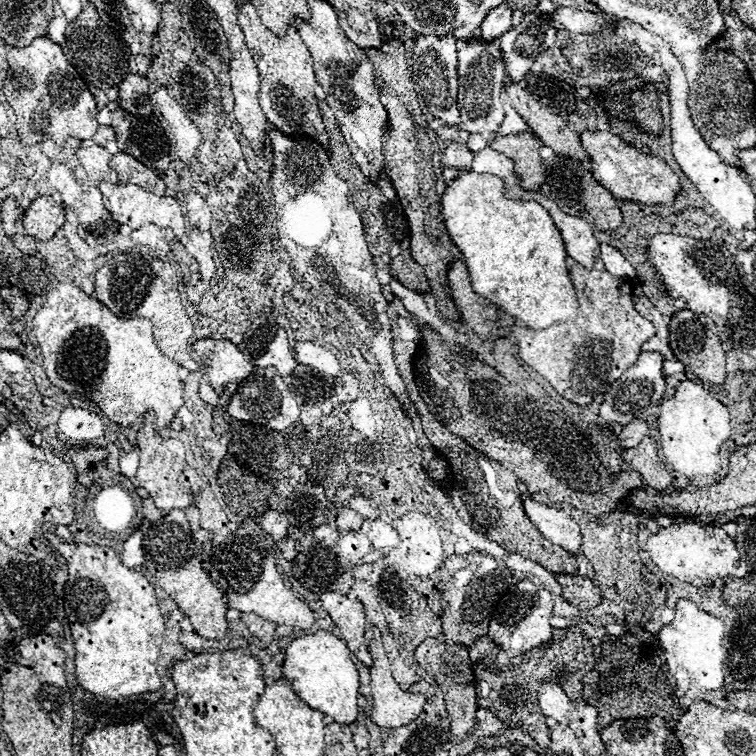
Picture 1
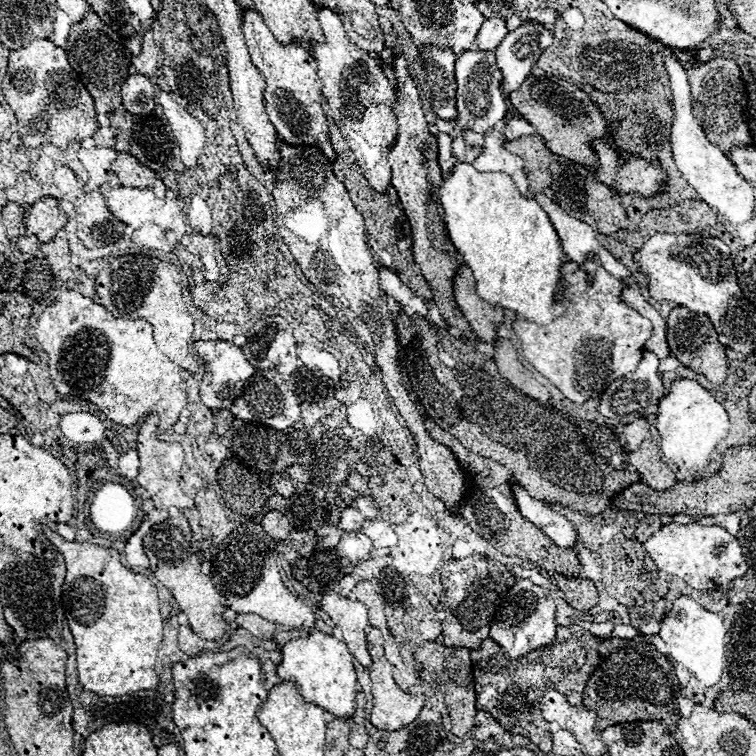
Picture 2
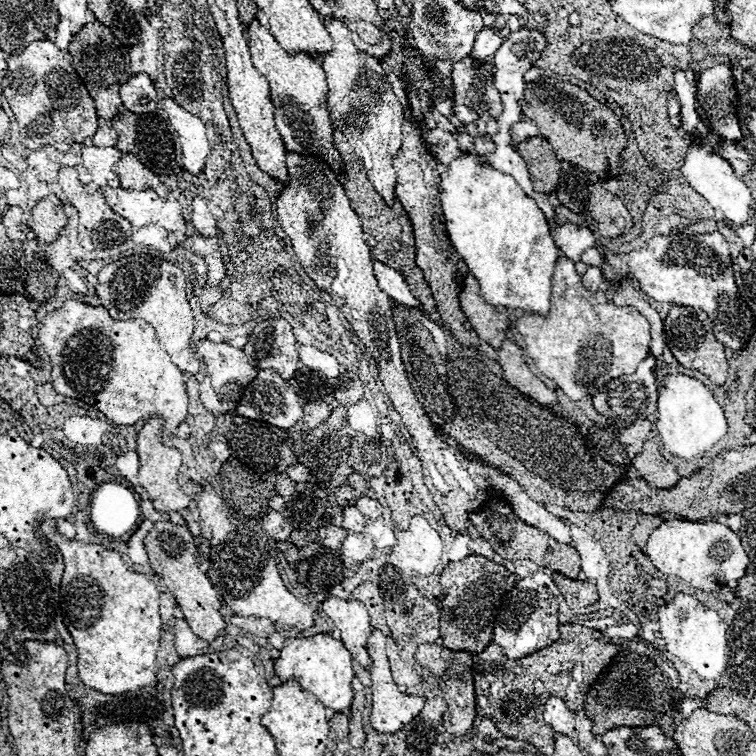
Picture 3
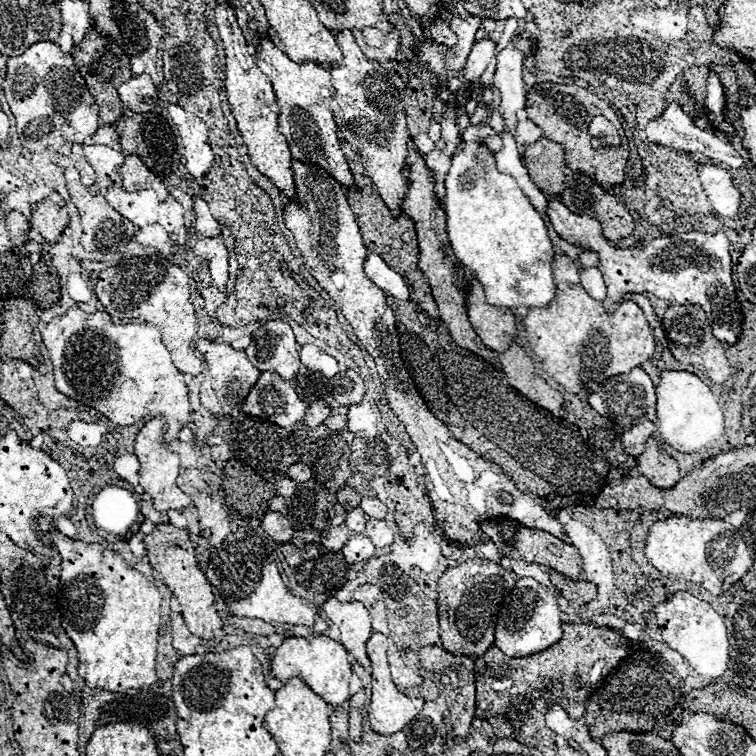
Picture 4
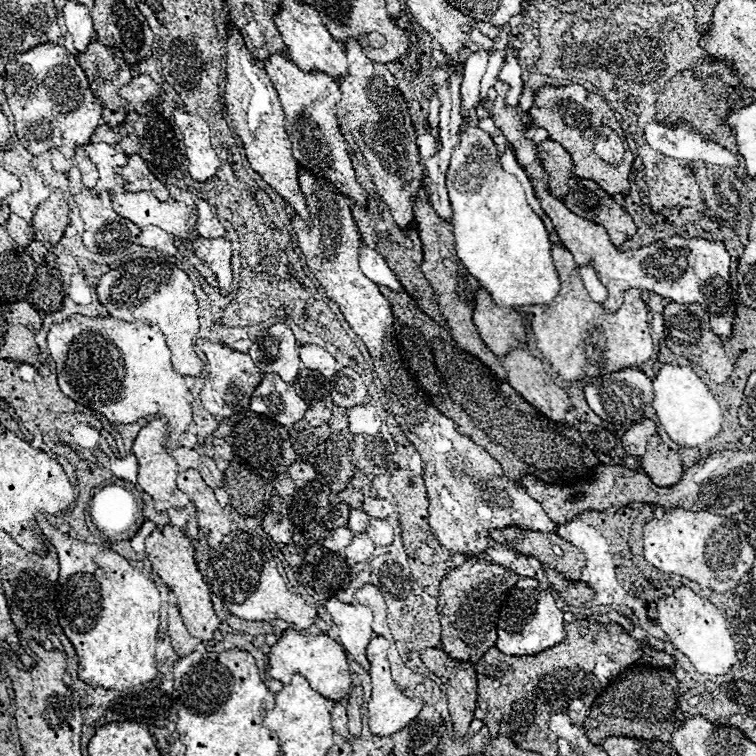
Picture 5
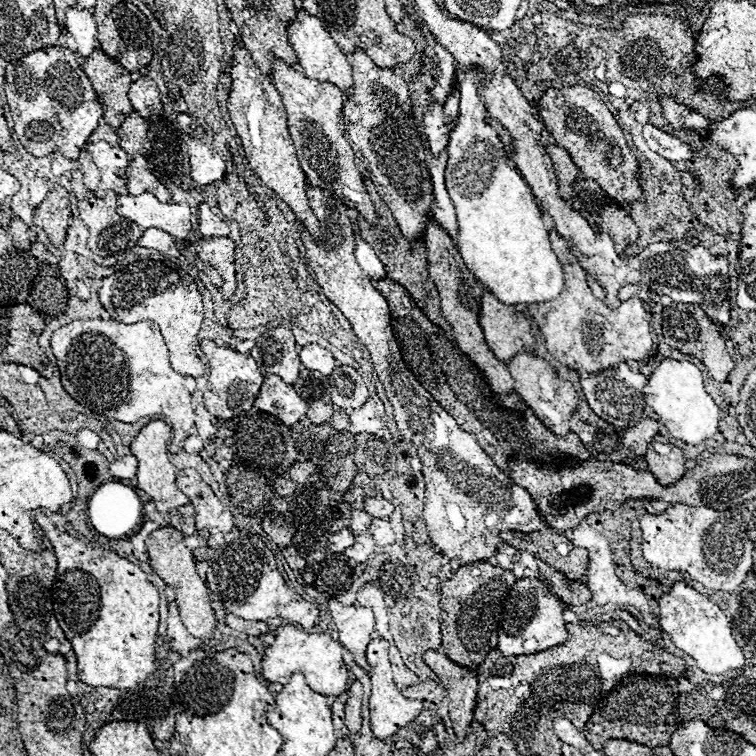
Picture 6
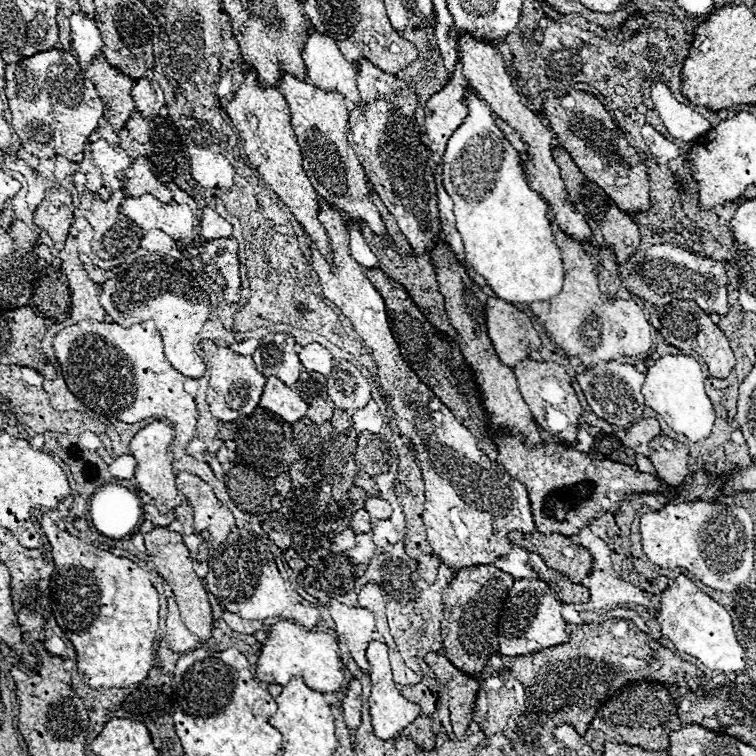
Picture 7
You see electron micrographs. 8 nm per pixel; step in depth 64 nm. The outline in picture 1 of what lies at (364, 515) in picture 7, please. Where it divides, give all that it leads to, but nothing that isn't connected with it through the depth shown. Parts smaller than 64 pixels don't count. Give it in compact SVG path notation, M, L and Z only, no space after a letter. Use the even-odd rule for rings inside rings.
M342 508L338 512L338 516L336 516L336 526L340 530L354 530L354 532L358 532L362 522L364 522L364 518L356 510L352 510L352 508Z

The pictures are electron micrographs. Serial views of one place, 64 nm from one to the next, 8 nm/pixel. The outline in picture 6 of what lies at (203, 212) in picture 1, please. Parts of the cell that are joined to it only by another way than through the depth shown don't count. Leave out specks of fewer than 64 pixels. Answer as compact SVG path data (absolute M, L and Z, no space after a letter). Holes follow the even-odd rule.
M200 204L198 208L200 216L200 234L202 238L216 238L216 234L230 234L230 228L224 220L220 220L208 204Z

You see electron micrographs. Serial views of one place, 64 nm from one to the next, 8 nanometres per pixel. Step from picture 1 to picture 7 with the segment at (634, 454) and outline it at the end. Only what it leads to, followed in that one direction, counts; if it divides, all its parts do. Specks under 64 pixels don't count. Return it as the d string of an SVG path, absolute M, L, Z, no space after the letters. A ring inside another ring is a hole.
M656 436L650 442L650 456L656 474L668 486L680 486L690 474L688 470L688 446L668 436Z

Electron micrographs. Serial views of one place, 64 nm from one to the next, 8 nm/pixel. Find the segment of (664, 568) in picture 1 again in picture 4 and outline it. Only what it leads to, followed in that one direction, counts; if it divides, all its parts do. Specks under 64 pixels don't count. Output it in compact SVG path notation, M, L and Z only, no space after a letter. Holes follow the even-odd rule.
M672 514L670 518L656 520L650 526L644 556L662 574L674 574L688 582L700 584L708 592L728 590L754 564L750 550L744 544L744 538L732 524L718 518L692 520L684 514ZM708 548L710 548L710 560L708 560Z

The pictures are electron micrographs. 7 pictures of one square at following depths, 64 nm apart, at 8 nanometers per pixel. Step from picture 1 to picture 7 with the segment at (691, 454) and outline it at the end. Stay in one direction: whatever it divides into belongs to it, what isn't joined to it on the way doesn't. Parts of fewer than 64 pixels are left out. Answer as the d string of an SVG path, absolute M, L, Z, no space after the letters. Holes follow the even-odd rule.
M664 354L648 368L642 394L646 398L646 406L658 412L670 428L684 434L692 442L702 442L712 432L716 416L704 390L704 370L696 358L686 354Z

